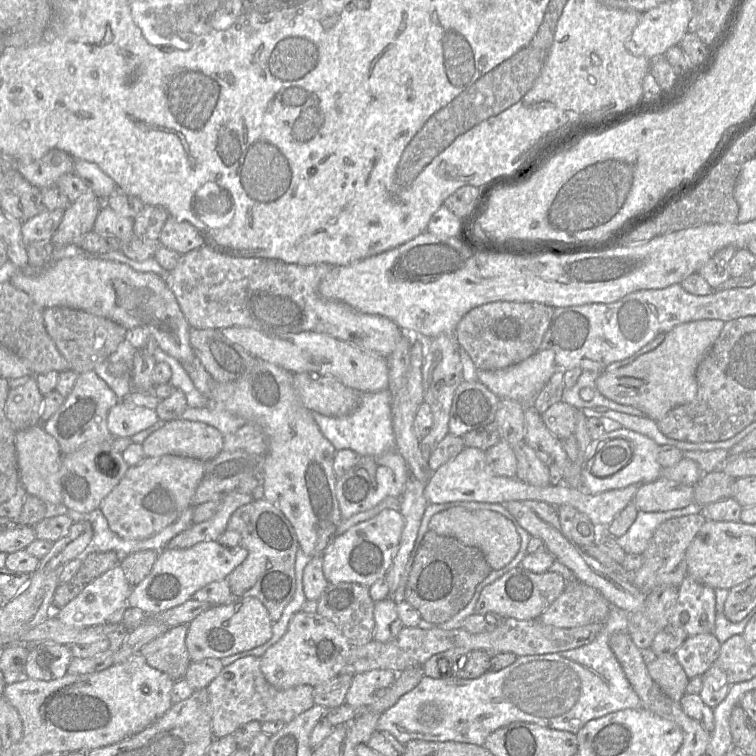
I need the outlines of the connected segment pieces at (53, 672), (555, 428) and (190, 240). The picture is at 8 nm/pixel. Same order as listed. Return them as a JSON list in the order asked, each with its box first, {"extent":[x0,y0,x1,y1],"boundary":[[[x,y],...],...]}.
[{"extent":[24,642,73,681],"boundary":[[[44,642],[30,649],[24,676],[35,680],[50,681],[63,677],[73,659],[70,646]]]},{"extent":[541,401,578,440],"boundary":[[[559,401],[541,414],[541,418],[550,432],[560,440],[575,435],[578,409]]]},{"extent":[159,217,207,254],"boundary":[[[169,217],[165,223],[159,243],[179,254],[186,254],[207,243],[201,232],[186,221],[177,221]]]}]

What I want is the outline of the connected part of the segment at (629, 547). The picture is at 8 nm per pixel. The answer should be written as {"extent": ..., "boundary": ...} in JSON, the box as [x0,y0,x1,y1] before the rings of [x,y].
{"extent":[617,501,702,554],"boundary":[[[694,501],[681,509],[668,510],[664,512],[644,512],[638,511],[634,523],[628,531],[617,538],[617,543],[626,554],[642,554],[649,545],[649,542],[656,529],[665,521],[690,514],[697,514],[702,511],[702,507]]]}

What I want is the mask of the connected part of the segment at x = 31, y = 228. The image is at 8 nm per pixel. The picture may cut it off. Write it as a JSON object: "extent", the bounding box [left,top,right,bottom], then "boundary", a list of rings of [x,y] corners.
{"extent":[21,209,65,246],"boundary":[[[44,209],[36,216],[23,222],[21,226],[22,240],[25,246],[34,242],[51,240],[54,232],[61,223],[65,210]]]}

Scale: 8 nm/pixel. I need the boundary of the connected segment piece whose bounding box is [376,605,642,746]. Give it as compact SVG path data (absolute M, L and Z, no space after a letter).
M611 605L602 630L591 643L562 652L518 656L511 665L475 679L424 675L414 689L381 713L376 730L390 732L403 744L423 740L483 746L491 733L513 722L536 723L577 734L590 720L619 710L642 708L609 644L612 634L628 633L628 618L628 612Z

